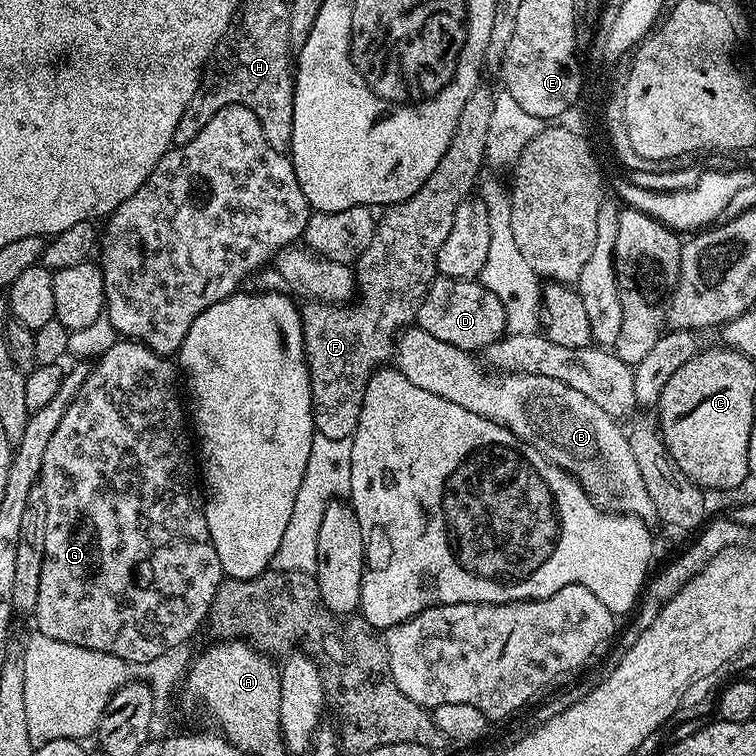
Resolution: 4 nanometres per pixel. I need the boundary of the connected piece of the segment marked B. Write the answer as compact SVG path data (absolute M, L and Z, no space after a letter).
M418 326L409 327L399 333L398 348L404 352L412 348L412 360L399 361L398 367L410 382L414 382L414 386L418 386L418 390L430 390L430 394L438 394L454 402L454 406L462 406L462 410L470 410L482 418L498 422L503 428L509 428L518 439L525 440L527 444L538 449L548 459L549 464L561 468L563 472L569 472L584 487L584 493L597 508L638 516L645 522L656 516L654 502L650 502L650 494L646 494L642 474L634 463L634 453L630 450L625 429L616 425L619 424L617 417L606 414L606 410L602 410L598 402L586 398L586 394L574 390L574 386L566 386L566 382L558 382L558 378L546 378L542 374L489 370L483 363L480 365L476 361L477 357L473 353L458 350L458 346L450 346L434 338L434 334L426 334L426 330Z

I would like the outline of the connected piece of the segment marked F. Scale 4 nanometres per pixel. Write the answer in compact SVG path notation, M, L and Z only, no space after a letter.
M476 87L470 98L466 98L462 114L458 114L458 126L454 126L454 138L450 138L446 154L442 154L438 166L434 166L434 174L430 174L430 178L426 178L426 182L422 182L422 186L418 186L418 190L410 194L410 198L406 198L401 204L389 204L381 211L384 213L379 213L370 246L366 246L364 253L354 261L358 299L347 306L308 302L300 308L304 360L308 364L308 377L312 387L312 423L319 435L339 440L351 437L358 426L368 379L377 368L391 361L388 359L392 356L392 348L394 352L394 341L398 333L415 321L416 308L428 293L428 285L438 275L436 270L438 250L442 242L446 242L446 234L450 234L450 226L454 222L454 210L458 210L458 202L467 200L473 195L481 179L480 167L486 164L487 134L490 114L494 109L493 95L493 89Z

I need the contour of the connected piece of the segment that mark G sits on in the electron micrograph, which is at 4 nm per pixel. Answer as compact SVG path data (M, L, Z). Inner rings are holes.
M127 338L117 339L115 344L110 346L108 350L98 357L95 364L96 369L93 367L91 371L89 371L88 377L84 380L84 385L81 386L78 390L78 394L74 398L74 402L70 402L66 414L62 414L62 422L58 422L58 430L54 430L54 434L46 446L46 455L42 458L42 470L40 471L38 482L42 486L42 490L46 490L46 554L42 562L42 583L38 586L38 602L36 603L34 619L36 619L37 626L40 627L37 628L39 635L45 636L46 638L54 638L58 642L70 642L76 649L89 648L90 650L98 650L106 654L114 654L118 658L122 658L128 664L139 666L149 664L154 658L166 654L166 650L174 650L174 646L188 644L189 641L191 641L191 636L194 635L199 628L202 628L202 625L207 621L208 611L214 602L214 594L220 588L222 581L225 579L225 575L220 565L220 559L218 558L218 550L214 550L214 542L210 538L210 530L206 526L206 518L204 517L205 497L202 495L202 480L198 475L198 460L194 455L194 440L190 435L190 420L186 415L186 404L182 399L181 385L180 388L176 385L176 376L178 380L177 365L173 363L169 357L158 355L154 350L147 348L145 344L139 344L137 340ZM148 564L152 564L152 566L156 568L156 570L152 570L152 592L150 592L150 588L148 588Z

